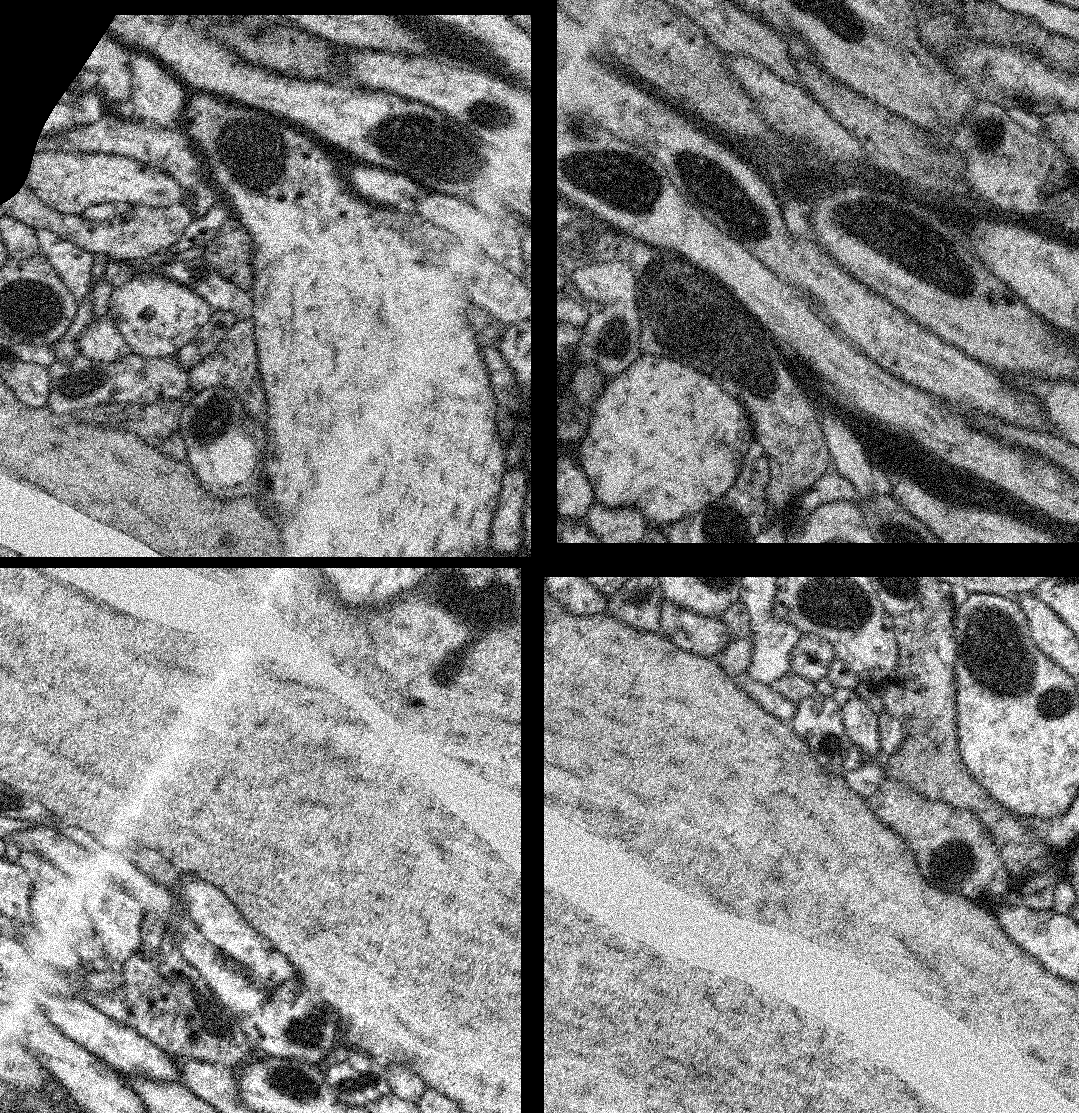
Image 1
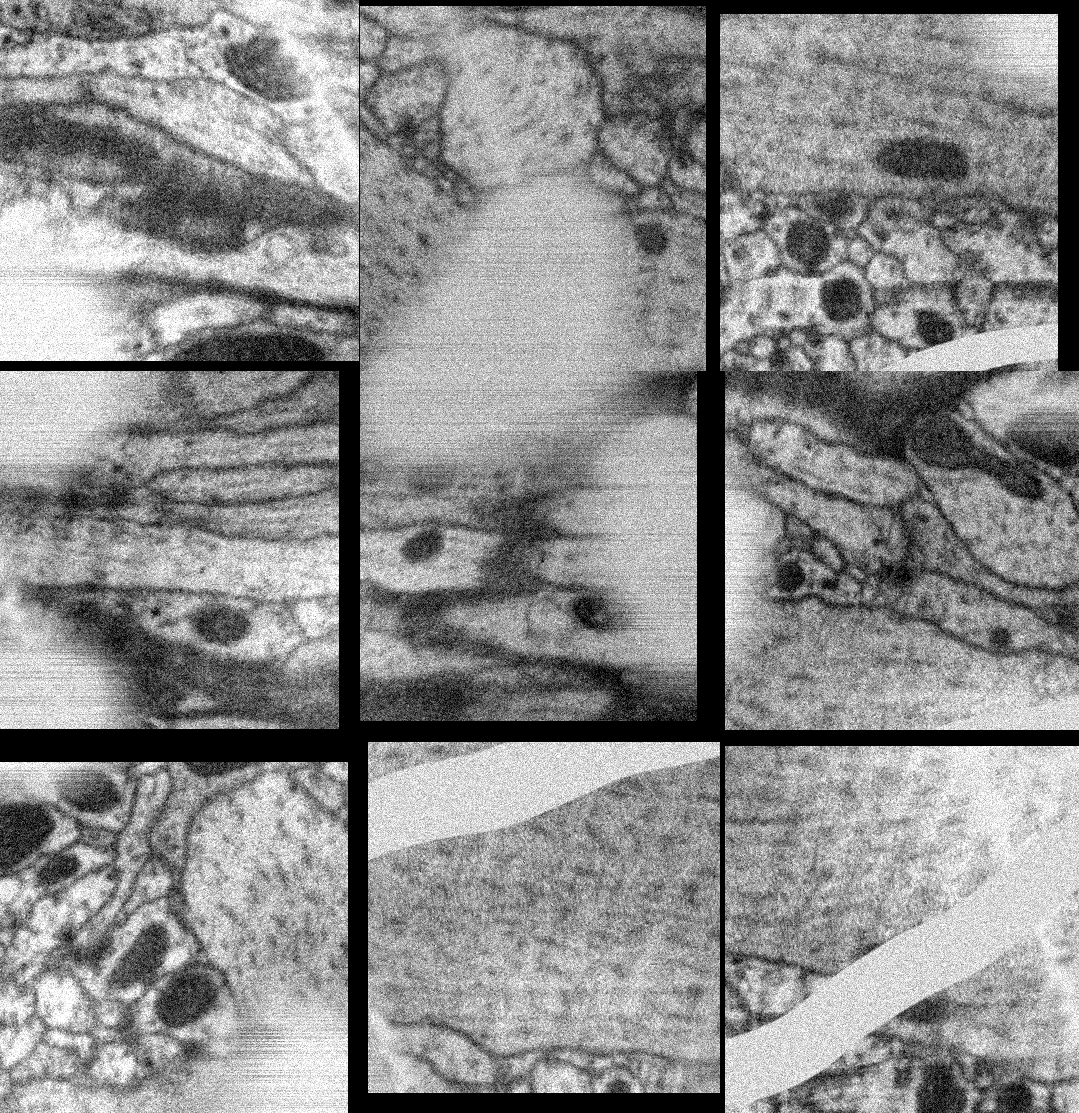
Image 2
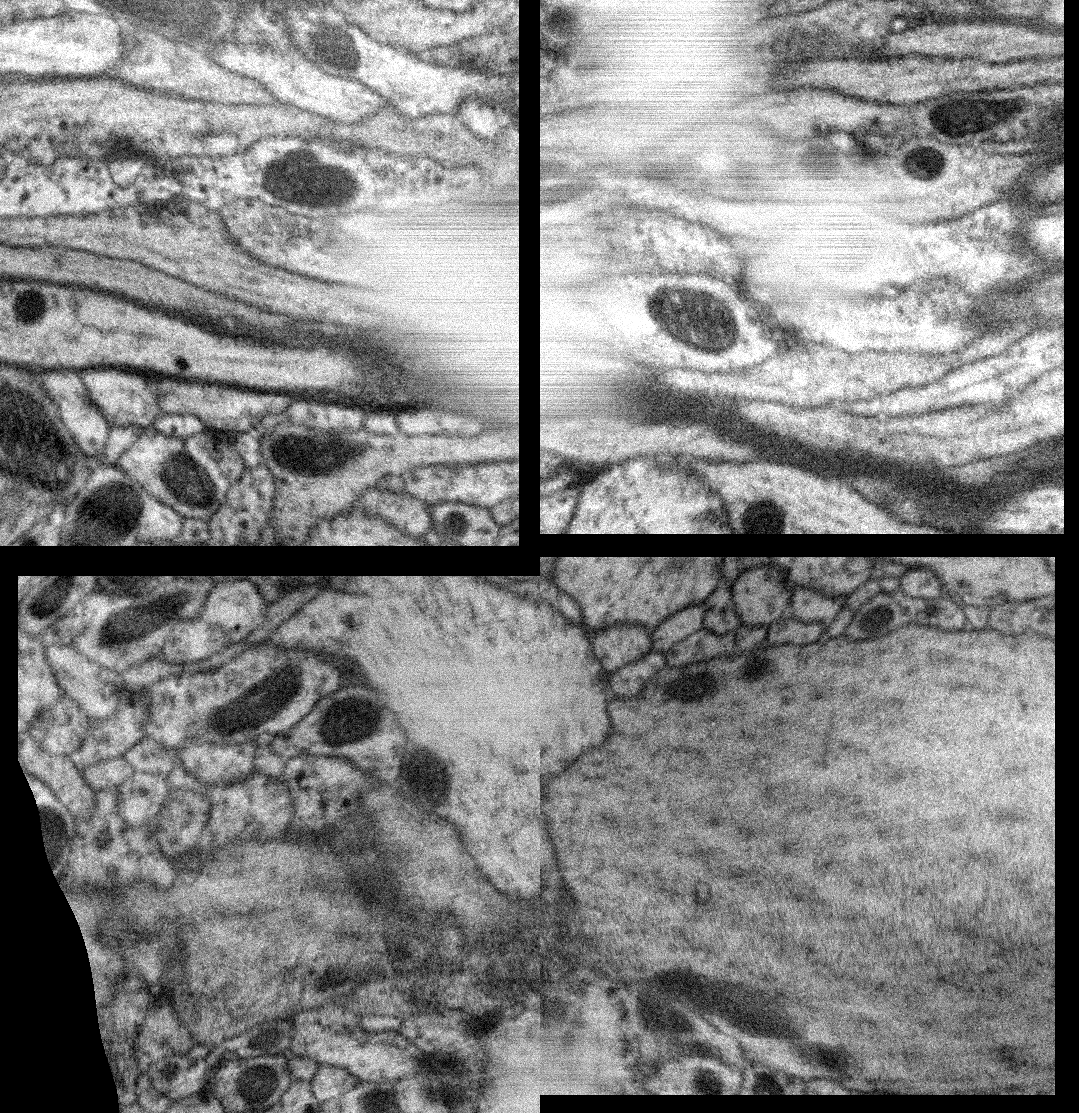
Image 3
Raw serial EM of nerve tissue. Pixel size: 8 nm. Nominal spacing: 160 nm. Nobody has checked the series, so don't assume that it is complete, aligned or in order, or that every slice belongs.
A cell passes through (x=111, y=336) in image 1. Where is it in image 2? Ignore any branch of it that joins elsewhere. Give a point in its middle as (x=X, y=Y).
(x=60, y=1004)

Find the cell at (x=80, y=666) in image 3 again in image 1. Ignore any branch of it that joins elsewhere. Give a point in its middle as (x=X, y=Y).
(x=22, y=246)

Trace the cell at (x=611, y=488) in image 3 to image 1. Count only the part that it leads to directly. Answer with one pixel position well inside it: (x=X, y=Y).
(x=665, y=439)

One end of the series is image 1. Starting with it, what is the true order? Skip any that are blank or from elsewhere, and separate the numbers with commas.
1, 2, 3

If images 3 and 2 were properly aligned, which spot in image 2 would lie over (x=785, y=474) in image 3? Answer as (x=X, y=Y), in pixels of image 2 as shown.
(x=654, y=46)

